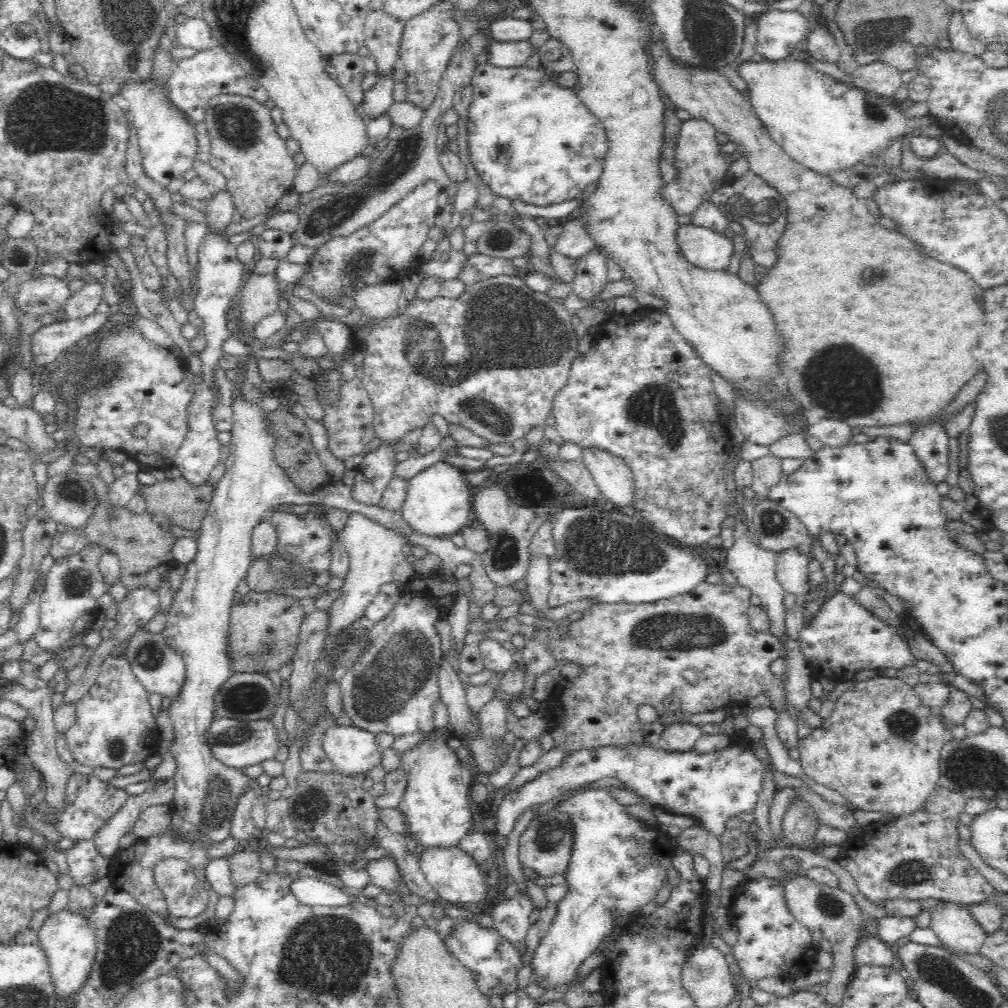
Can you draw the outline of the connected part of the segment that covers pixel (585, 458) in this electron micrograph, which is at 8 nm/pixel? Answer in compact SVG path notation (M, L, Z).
M582 447L580 459L589 470L601 498L618 507L632 504L632 471L619 456L602 447Z

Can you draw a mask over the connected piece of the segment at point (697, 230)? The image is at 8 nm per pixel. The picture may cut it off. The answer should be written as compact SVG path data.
M690 222L680 225L676 235L690 263L708 270L720 270L730 264L734 244L725 232Z

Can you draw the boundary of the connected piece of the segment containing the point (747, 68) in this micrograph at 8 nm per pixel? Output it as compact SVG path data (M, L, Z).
M790 56L775 61L749 60L740 62L738 74L746 81L749 104L756 111L772 140L781 146L790 158L810 170L830 174L849 170L858 163L866 165L866 158L870 153L881 149L888 139L904 134L907 127L904 113L895 107L892 100L837 80L831 74L814 69L808 60L796 60Z

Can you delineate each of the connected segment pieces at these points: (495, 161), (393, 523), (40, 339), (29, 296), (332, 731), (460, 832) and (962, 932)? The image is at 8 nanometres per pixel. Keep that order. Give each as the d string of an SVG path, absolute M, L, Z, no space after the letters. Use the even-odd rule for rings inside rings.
M485 60L480 61L478 68L474 71L471 78L471 87L473 90L473 99L470 108L468 108L467 122L469 161L474 165L483 184L490 188L496 196L506 197L511 200L520 198L526 204L548 206L548 204L558 204L559 202L564 202L564 200L577 198L586 186L597 182L604 166L604 157L609 145L606 129L602 122L580 100L574 87L563 88L558 84L557 76L554 73L544 70L542 67L528 68L526 64L515 67L499 67Z
M242 394L234 398L232 409L232 438L226 470L216 485L213 504L202 520L202 534L196 540L198 554L192 562L186 564L180 588L175 592L172 608L166 614L167 625L160 632L164 641L184 657L186 680L180 696L169 708L174 740L160 740L155 750L161 755L169 752L176 760L176 792L170 804L171 812L218 843L232 835L231 816L238 795L250 782L250 778L241 770L230 768L212 756L206 730L214 718L213 694L232 673L226 655L225 634L234 592L238 582L250 568L253 528L276 506L314 504L321 505L326 510L337 508L348 514L364 514L369 520L401 536L405 542L401 546L402 552L406 552L412 545L412 541L408 539L412 534L422 536L404 520L401 513L388 513L378 506L368 507L359 502L354 497L352 487L342 481L330 482L316 493L302 495L273 460L274 439L264 429L266 412L246 403Z
M105 301L100 302L96 309L83 317L68 319L61 322L50 323L38 328L34 334L30 334L30 353L32 353L33 364L37 368L46 368L56 360L65 349L77 348L78 345L92 337L93 333L101 332L108 324L113 321L110 314L110 305Z
M40 275L20 283L16 294L16 310L19 315L26 313L34 318L44 314L56 314L64 308L70 296L68 276L54 277Z
M330 723L321 734L321 748L324 749L326 756L332 761L333 768L348 775L368 774L374 766L381 762L381 749L375 741L375 735L368 730L352 724Z
M434 728L426 734L424 742L416 744L410 750L400 752L398 756L399 768L405 774L405 789L401 794L397 809L404 815L407 834L425 848L456 846L473 825L472 813L475 807L470 801L469 794L472 784L481 777L475 772L472 760L469 762L468 759L460 760L454 748L448 746L448 740L452 735L453 732L449 728Z
M940 900L940 902L930 910L929 914L932 917L929 928L936 933L936 936L942 941L945 948L956 953L977 954L984 942L986 934L980 929L980 925L974 921L974 918L964 904Z

